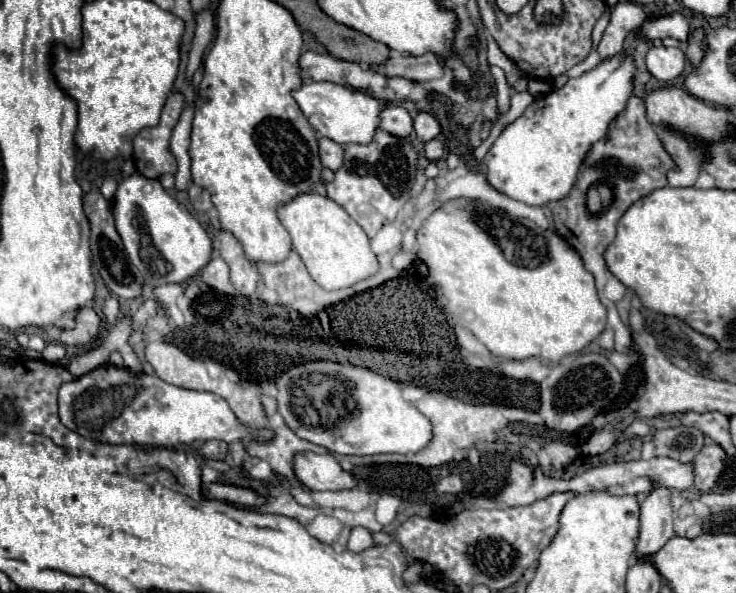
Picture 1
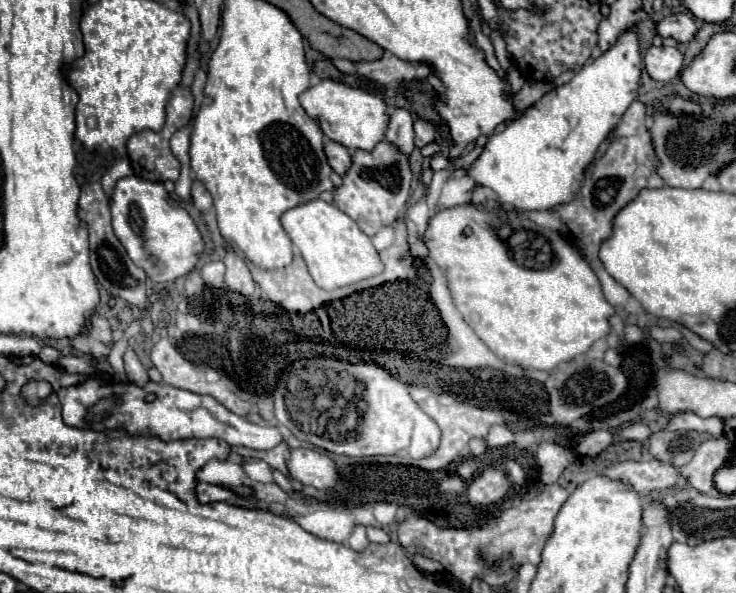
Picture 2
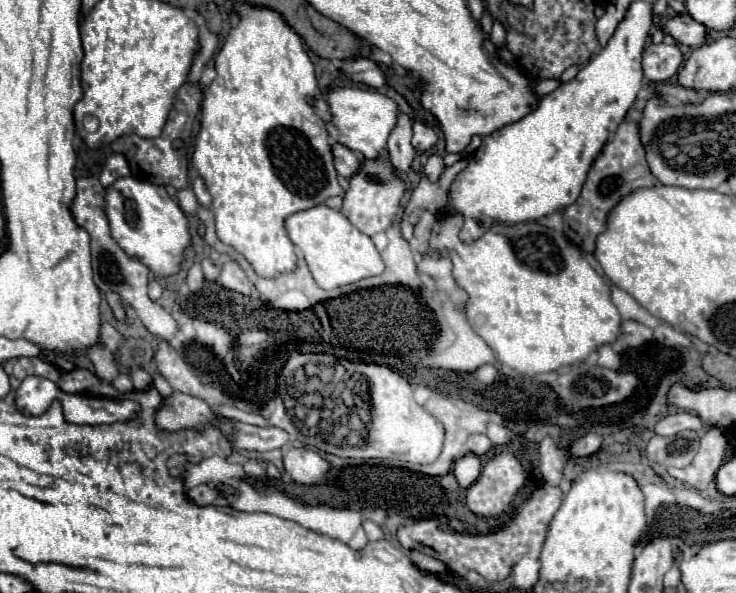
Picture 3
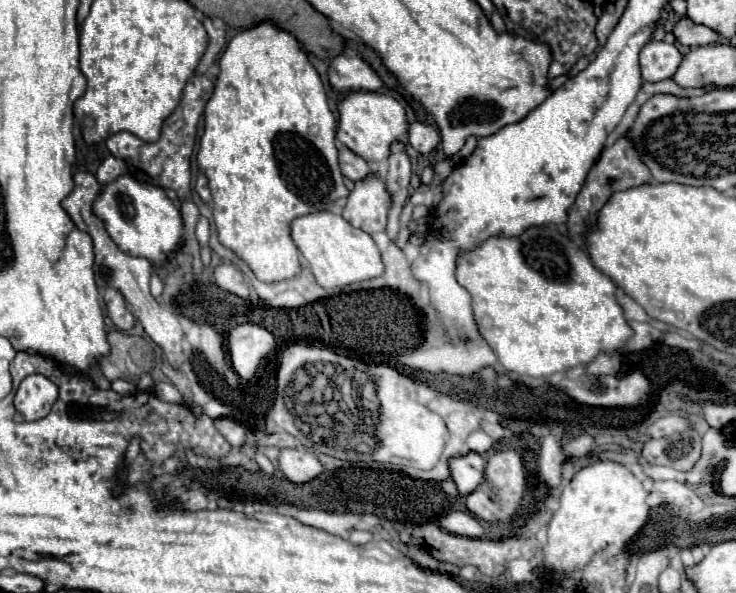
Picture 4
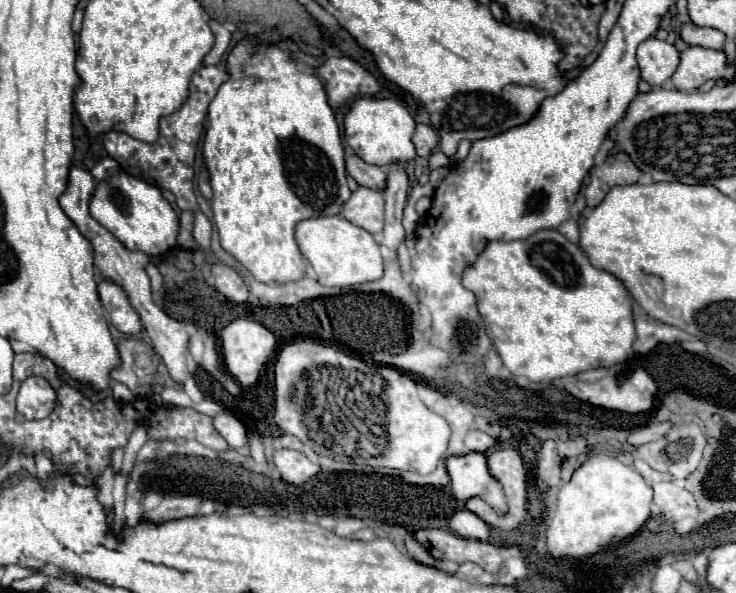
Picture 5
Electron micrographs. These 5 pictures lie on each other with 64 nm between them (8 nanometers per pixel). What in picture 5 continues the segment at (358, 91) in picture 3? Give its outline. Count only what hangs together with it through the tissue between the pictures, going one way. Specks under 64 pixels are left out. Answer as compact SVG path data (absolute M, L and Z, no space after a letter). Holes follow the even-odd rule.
M362 96L350 104L344 116L344 140L368 164L384 166L394 160L408 162L416 158L414 144L410 140L414 134L414 126L416 122L412 120L410 112L396 100Z

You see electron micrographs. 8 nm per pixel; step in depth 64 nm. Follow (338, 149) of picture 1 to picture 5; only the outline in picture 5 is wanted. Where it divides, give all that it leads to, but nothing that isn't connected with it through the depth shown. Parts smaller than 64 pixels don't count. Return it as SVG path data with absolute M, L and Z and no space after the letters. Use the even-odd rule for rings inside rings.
M348 154L348 156L346 156L346 172L348 172L348 176L352 176L360 186L384 190L386 174L382 172L382 168L372 166L372 164L364 162L362 158L358 158L358 156L354 156L354 154Z

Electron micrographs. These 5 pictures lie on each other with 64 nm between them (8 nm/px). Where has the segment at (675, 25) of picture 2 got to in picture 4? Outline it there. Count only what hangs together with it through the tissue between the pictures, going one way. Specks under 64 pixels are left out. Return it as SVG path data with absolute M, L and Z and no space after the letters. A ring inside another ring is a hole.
M682 18L676 22L672 34L676 36L676 40L684 46L708 46L708 44L716 44L718 42L718 32L702 26L702 24L694 24L690 18Z

